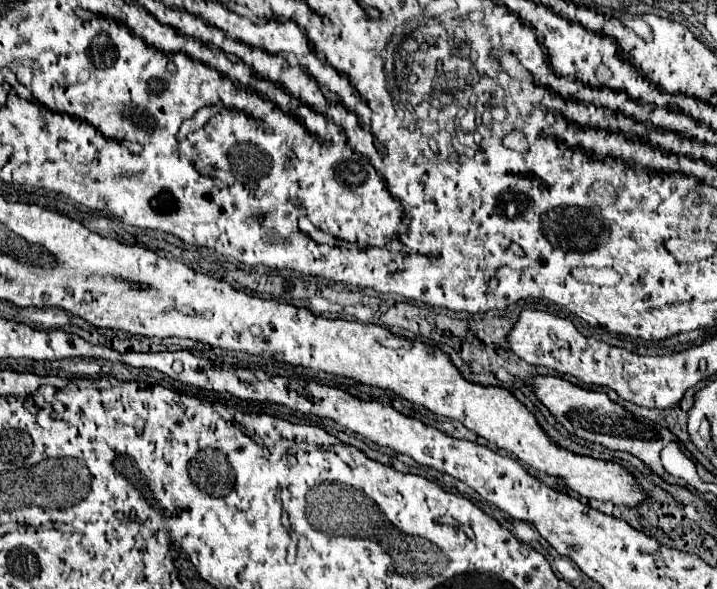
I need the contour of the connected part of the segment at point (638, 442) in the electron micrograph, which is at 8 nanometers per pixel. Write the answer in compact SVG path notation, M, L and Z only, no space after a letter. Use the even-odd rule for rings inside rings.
M532 375L530 383L526 385L532 389L536 399L540 399L544 407L548 407L548 411L556 417L556 421L566 427L568 433L582 437L586 441L592 441L592 443L600 443L614 451L626 451L638 457L650 471L654 471L656 475L668 481L668 473L664 471L664 465L660 461L660 451L666 443L676 441L676 437L666 427L654 425L650 419L644 419L644 417L634 417L624 407L610 401L610 397L602 391L582 389L560 377Z

